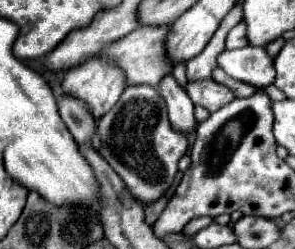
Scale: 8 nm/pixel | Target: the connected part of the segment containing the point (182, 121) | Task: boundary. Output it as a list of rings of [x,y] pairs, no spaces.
[[[165,75],[161,79],[161,83],[157,85],[157,89],[167,103],[167,113],[169,113],[171,127],[177,133],[191,135],[197,127],[197,121],[195,121],[195,115],[193,115],[193,103],[187,97],[187,93],[177,85],[173,75]]]

